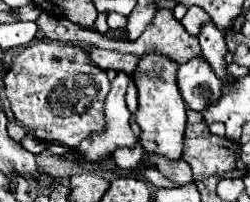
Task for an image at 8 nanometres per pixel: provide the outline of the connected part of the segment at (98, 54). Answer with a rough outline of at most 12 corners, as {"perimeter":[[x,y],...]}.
{"perimeter":[[91,47],[91,61],[105,71],[131,75],[137,55]]}

